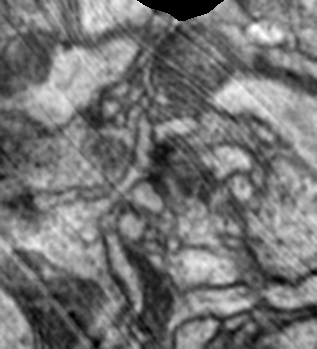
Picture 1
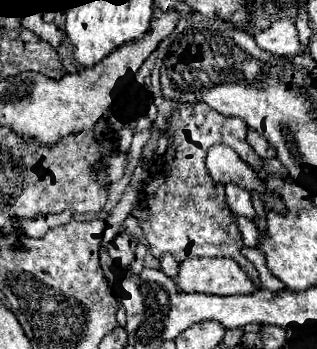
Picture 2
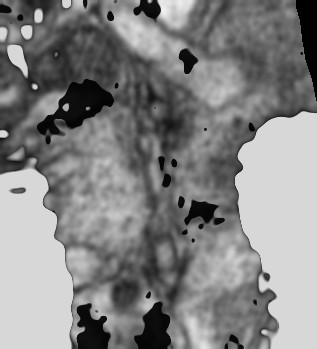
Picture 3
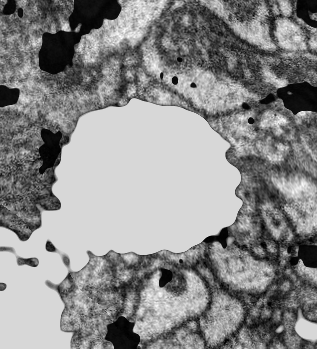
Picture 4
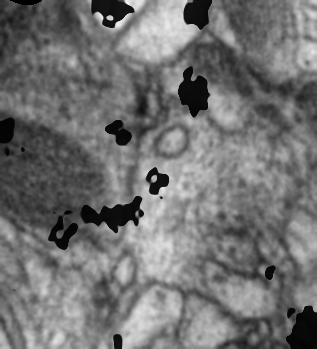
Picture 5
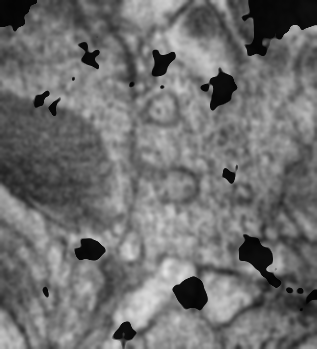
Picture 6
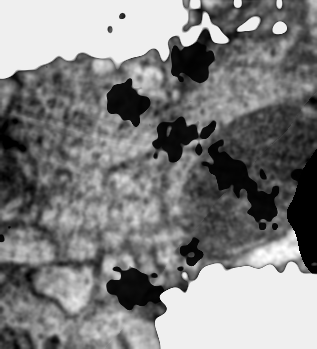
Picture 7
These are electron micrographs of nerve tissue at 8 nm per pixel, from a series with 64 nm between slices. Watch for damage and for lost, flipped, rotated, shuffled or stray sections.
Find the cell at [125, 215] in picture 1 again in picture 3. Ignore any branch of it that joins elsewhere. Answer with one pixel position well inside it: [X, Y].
[164, 254]

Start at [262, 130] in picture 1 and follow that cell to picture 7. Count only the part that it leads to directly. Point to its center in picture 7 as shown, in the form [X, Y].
[4, 87]

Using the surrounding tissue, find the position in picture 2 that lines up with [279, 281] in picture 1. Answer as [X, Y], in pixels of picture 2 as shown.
[280, 295]

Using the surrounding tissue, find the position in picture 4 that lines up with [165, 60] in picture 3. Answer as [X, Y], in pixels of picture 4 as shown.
[102, 51]

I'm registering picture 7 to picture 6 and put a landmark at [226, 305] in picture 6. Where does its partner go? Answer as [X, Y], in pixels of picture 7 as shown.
[69, 297]

